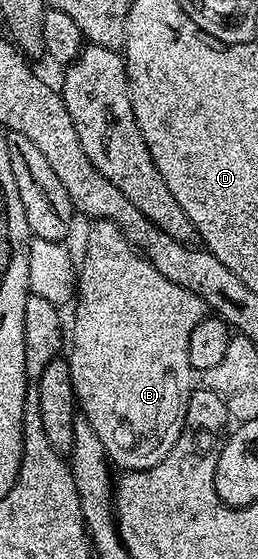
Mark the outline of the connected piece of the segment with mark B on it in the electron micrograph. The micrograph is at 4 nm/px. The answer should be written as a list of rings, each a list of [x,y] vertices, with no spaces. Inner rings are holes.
[[[98,219],[91,226],[92,228],[88,231],[88,244],[84,247],[84,264],[81,262],[78,267],[78,290],[74,296],[76,320],[70,323],[72,355],[67,356],[78,411],[86,421],[90,421],[90,425],[94,425],[94,433],[98,433],[98,438],[102,440],[109,460],[117,468],[120,466],[120,469],[124,471],[150,469],[154,465],[158,465],[158,461],[162,461],[166,457],[166,453],[170,453],[170,449],[174,449],[174,445],[184,428],[186,405],[194,390],[194,382],[192,383],[194,372],[188,356],[190,333],[194,333],[194,325],[198,325],[198,321],[205,319],[206,308],[204,302],[197,295],[182,289],[182,285],[174,285],[174,281],[166,281],[166,277],[162,277],[162,273],[158,273],[158,269],[154,269],[154,265],[150,265],[148,259],[145,259],[135,247],[129,245],[126,237],[113,223],[105,219]]]

